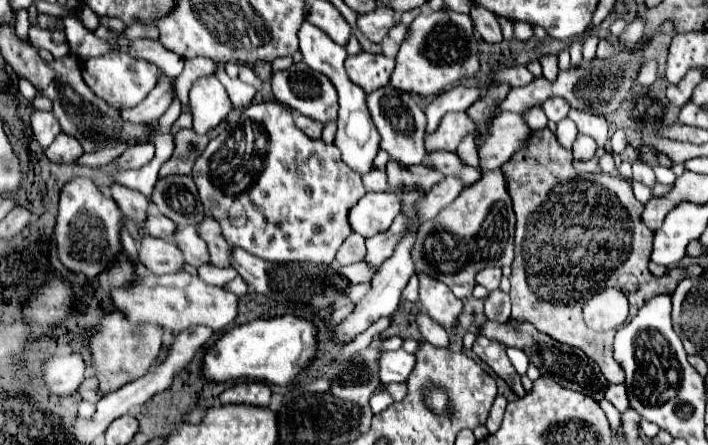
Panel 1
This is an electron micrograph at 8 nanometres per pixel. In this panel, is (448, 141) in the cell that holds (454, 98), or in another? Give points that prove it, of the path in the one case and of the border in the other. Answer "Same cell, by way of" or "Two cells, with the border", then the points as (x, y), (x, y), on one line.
Two cells, with the border (426, 135), (433, 134), (437, 130), (437, 127), (439, 127), (439, 123), (443, 120), (443, 117), (447, 115), (447, 113), (467, 112)

